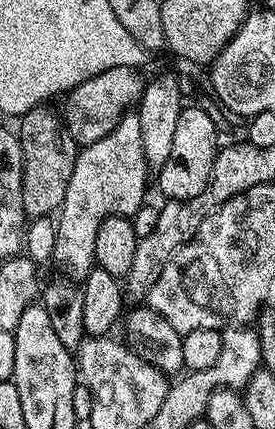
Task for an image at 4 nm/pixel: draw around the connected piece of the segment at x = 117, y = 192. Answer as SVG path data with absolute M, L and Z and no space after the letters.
M131 111L126 113L120 119L120 123L116 123L116 127L112 131L108 131L108 135L104 135L104 139L100 139L96 143L79 148L78 158L76 159L76 167L72 171L72 179L68 179L68 191L64 191L64 199L62 200L62 208L56 214L56 222L58 234L56 235L55 251L52 258L52 265L59 269L63 278L69 279L75 283L81 283L96 267L94 264L94 252L96 251L96 231L100 231L100 223L104 223L104 219L109 217L128 217L133 218L134 212L141 208L146 197L146 176L151 176L152 170L146 164L146 156L144 155L144 131L140 131L140 119L137 112Z

